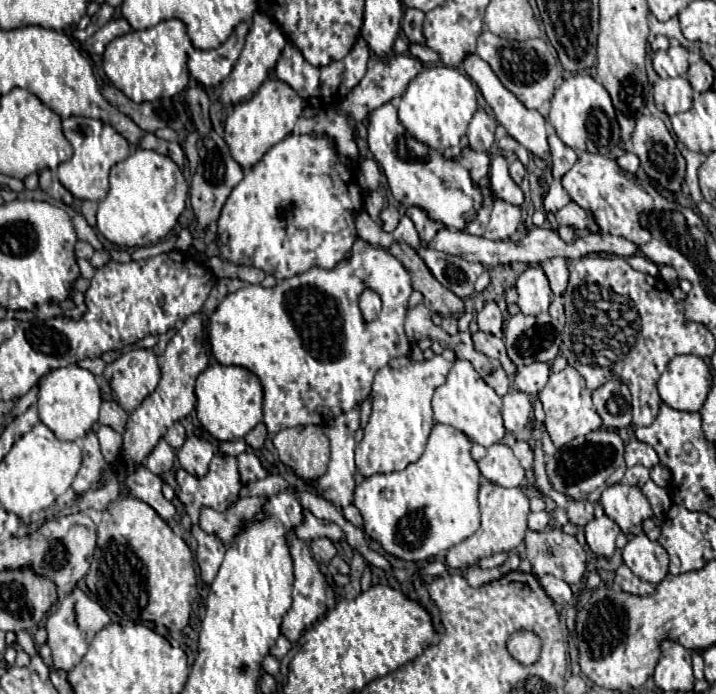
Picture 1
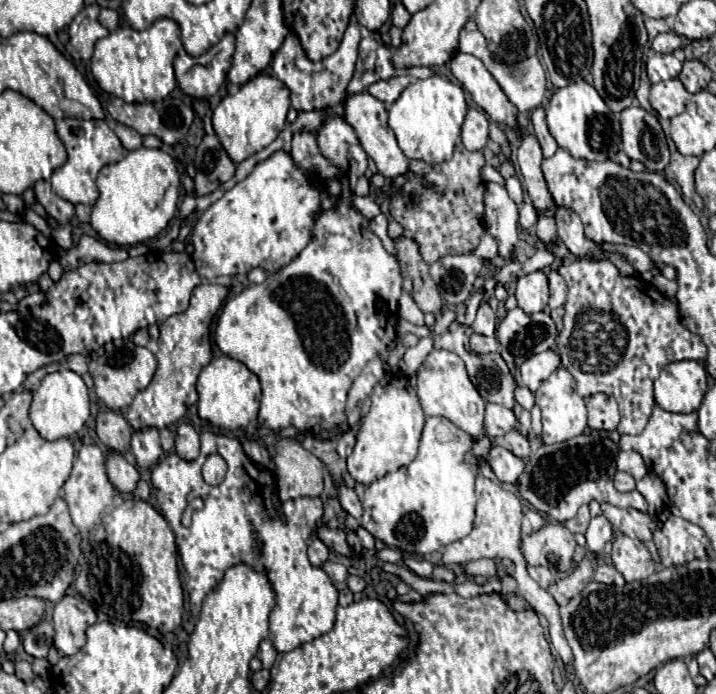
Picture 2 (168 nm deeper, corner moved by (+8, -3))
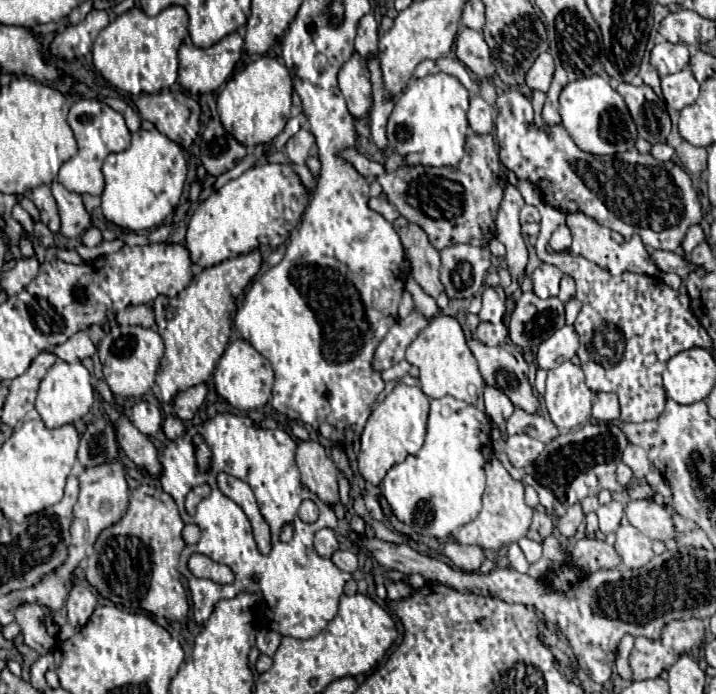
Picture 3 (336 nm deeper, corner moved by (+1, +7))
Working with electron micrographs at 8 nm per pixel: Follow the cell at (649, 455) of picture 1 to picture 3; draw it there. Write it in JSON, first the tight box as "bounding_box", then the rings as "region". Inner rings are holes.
{"bounding_box":[622,444,650,480],"region":[[[628,444],[628,448],[624,450],[624,456],[622,456],[622,462],[632,468],[636,480],[642,480],[650,470],[650,462],[646,458],[646,452],[634,444]]]}

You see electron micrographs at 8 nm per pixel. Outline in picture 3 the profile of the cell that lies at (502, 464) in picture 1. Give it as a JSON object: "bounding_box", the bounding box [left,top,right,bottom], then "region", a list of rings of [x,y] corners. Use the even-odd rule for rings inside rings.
{"bounding_box":[506,434,544,468],"region":[[[516,434],[506,440],[506,454],[516,468],[524,468],[532,464],[542,450],[544,444],[528,434]]]}

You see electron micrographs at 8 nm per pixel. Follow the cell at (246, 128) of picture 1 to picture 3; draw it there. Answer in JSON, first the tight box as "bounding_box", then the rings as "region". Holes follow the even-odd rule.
{"bounding_box":[222,56,292,148],"region":[[[262,56],[226,82],[226,88],[222,90],[222,126],[230,134],[234,134],[234,138],[238,138],[238,142],[242,142],[246,148],[252,148],[256,144],[270,142],[284,130],[290,118],[290,106],[292,76],[288,68],[278,64],[276,58]]]}

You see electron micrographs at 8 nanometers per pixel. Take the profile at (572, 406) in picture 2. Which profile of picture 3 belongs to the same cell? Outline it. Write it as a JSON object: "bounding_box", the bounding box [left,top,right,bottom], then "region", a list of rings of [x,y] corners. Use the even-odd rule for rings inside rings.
{"bounding_box":[544,362,592,428],"region":[[[564,362],[548,372],[544,402],[558,428],[574,428],[590,420],[592,390],[584,382],[584,372],[572,362]]]}

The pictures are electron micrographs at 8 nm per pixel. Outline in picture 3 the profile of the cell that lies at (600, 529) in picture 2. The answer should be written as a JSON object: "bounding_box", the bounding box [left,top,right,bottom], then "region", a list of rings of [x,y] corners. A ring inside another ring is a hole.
{"bounding_box":[598,500,624,534],"region":[[[612,500],[604,506],[598,508],[598,518],[600,518],[600,530],[604,534],[610,534],[610,532],[616,532],[622,516],[624,516],[624,504],[620,500]]]}

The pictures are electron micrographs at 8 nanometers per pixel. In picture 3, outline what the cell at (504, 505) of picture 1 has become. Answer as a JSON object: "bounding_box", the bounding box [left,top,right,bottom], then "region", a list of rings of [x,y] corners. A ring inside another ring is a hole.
{"bounding_box":[454,458,534,550],"region":[[[496,458],[486,464],[486,490],[482,502],[484,504],[480,514],[454,534],[460,544],[474,544],[480,548],[498,550],[504,544],[518,542],[522,536],[526,536],[534,510],[524,502],[524,484],[520,480],[514,480]]]}

